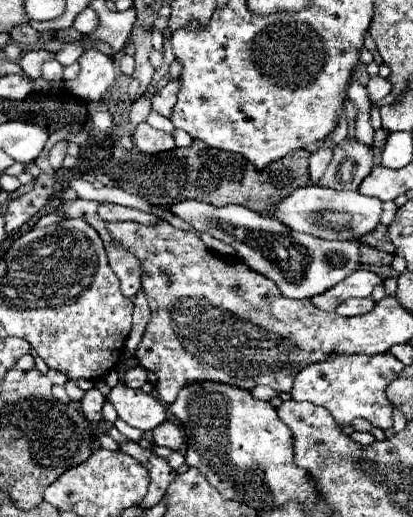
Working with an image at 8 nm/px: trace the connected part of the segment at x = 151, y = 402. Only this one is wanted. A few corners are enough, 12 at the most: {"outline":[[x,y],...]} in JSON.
{"outline":[[123,384],[109,402],[123,422],[149,432],[167,420],[157,398]]}

